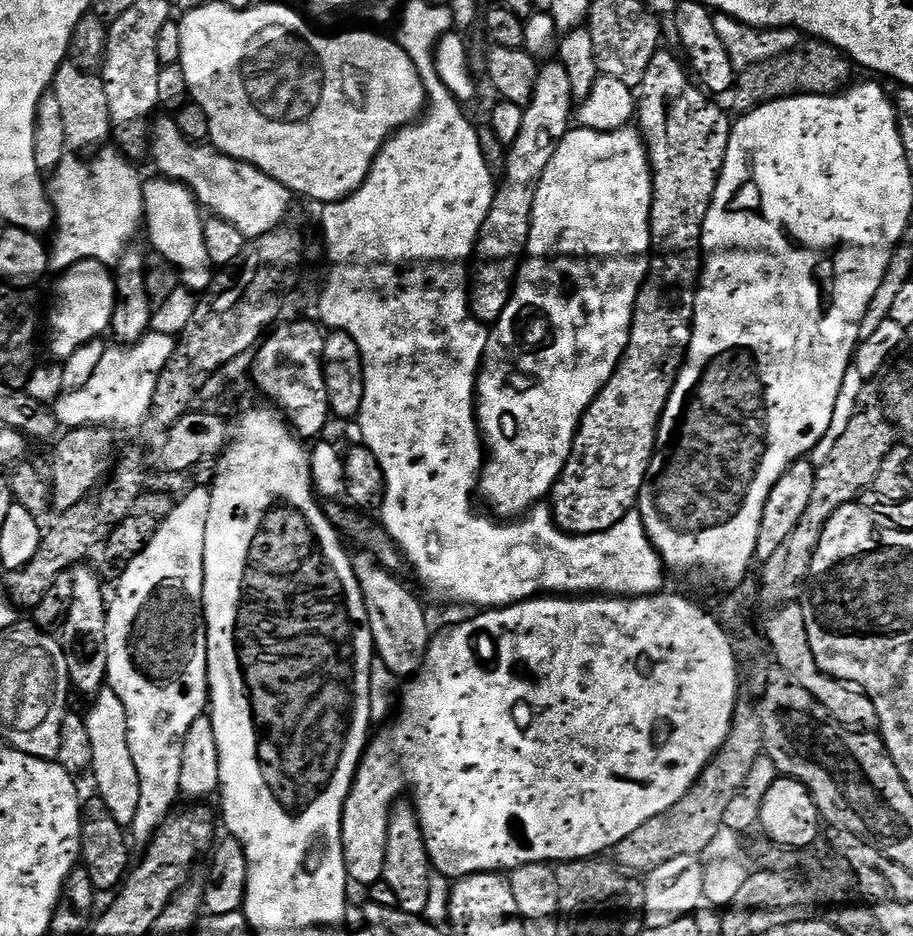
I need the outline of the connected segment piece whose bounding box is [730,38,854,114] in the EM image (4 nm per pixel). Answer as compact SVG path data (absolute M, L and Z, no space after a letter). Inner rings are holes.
M808 38L794 50L778 58L758 62L745 72L739 73L732 86L730 99L737 108L737 113L743 114L753 112L758 106L768 104L771 100L781 100L791 96L834 96L849 87L853 79L852 68L854 68L853 61L834 44L826 44L819 38Z

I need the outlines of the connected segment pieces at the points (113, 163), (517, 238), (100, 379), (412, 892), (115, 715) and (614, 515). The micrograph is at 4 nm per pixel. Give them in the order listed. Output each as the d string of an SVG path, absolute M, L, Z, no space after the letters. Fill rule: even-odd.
M104 146L93 160L79 160L79 155L66 154L62 162L50 173L50 195L52 208L56 212L56 223L50 239L50 264L53 269L74 267L83 260L97 260L99 264L115 266L122 254L128 251L136 231L141 231L144 218L144 180L135 163L119 148Z
M559 62L541 63L534 94L524 108L522 131L507 149L505 174L492 199L492 209L480 231L480 241L470 265L470 299L476 316L485 326L495 324L510 302L516 278L520 275L520 265L526 259L534 198L542 174L546 174L546 166L550 166L550 158L554 158L554 150L558 150L573 120L574 101L570 78L566 78L566 66Z
M149 331L136 344L118 345L114 344L105 349L97 369L94 370L93 377L90 378L85 386L71 389L54 404L57 423L66 430L73 428L84 428L91 426L126 426L134 428L140 427L147 421L149 413L152 411L154 390L157 389L157 382L161 377L162 370L165 369L167 362L173 356L177 341L170 335L158 334Z
M408 802L397 803L388 819L388 842L382 879L390 882L398 898L398 909L406 914L423 917L427 902L434 895L431 876L434 876L432 860L428 856L428 847L424 841L424 832L420 828L420 819L416 817L415 807Z
M104 687L91 701L92 709L86 712L84 721L86 730L90 730L90 743L94 746L94 758L90 769L96 775L98 799L110 810L116 822L130 826L134 816L138 814L138 804L142 802L142 786L138 766L134 764L134 754L130 754L130 734L126 706L122 706L122 698L114 694L110 687Z
M658 50L654 58L650 58L650 66L646 66L646 78L642 78L636 102L636 116L640 120L638 131L644 137L648 162L652 166L652 251L648 273L632 308L632 329L626 350L610 382L606 382L604 389L586 410L576 431L570 458L550 493L553 520L561 530L574 536L610 530L610 526L622 522L622 518L626 518L626 514L633 512L640 503L640 491L648 477L652 455L657 450L660 419L692 341L692 319L702 267L704 223L732 133L733 121L728 120L727 114L712 101L715 99L703 87L694 83L681 57L675 51L664 51Z

